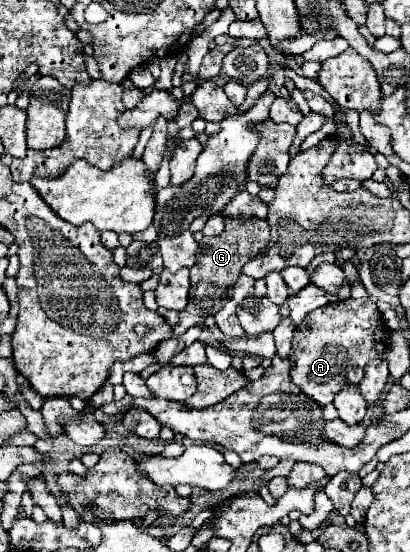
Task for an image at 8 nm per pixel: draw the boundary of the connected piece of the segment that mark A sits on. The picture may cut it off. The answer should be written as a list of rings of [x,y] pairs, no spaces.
[[[370,297],[360,299],[344,299],[338,301],[336,307],[324,305],[312,311],[300,327],[296,327],[290,349],[290,381],[300,387],[302,393],[310,395],[320,407],[332,403],[336,391],[344,387],[344,383],[360,385],[364,379],[366,365],[380,357],[386,351],[386,325],[376,303]]]

